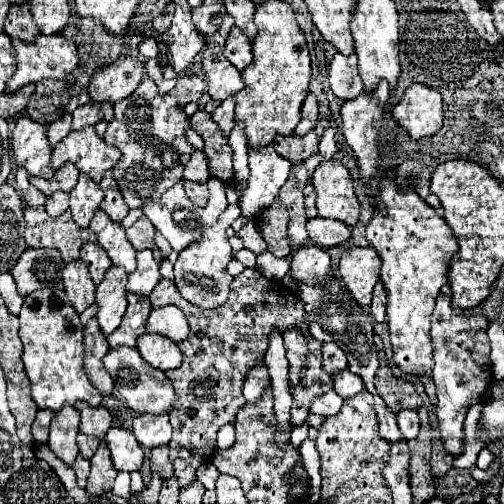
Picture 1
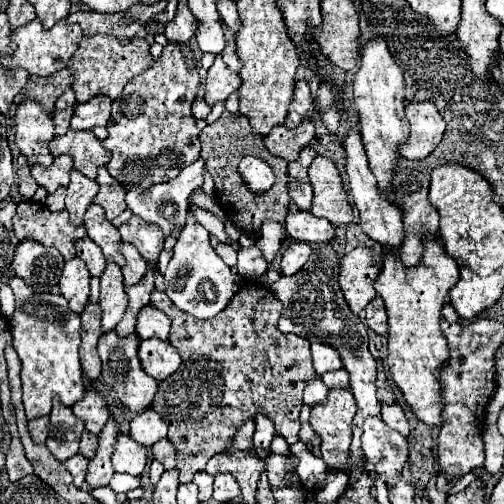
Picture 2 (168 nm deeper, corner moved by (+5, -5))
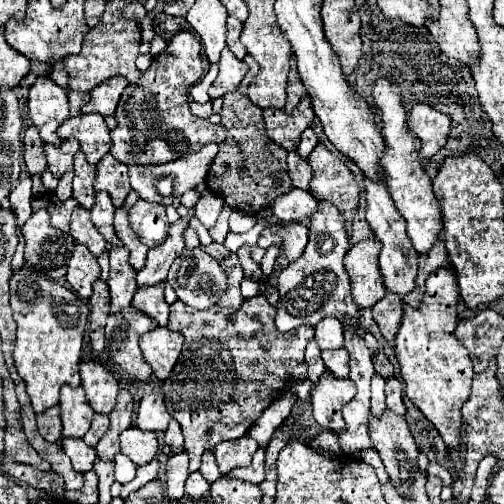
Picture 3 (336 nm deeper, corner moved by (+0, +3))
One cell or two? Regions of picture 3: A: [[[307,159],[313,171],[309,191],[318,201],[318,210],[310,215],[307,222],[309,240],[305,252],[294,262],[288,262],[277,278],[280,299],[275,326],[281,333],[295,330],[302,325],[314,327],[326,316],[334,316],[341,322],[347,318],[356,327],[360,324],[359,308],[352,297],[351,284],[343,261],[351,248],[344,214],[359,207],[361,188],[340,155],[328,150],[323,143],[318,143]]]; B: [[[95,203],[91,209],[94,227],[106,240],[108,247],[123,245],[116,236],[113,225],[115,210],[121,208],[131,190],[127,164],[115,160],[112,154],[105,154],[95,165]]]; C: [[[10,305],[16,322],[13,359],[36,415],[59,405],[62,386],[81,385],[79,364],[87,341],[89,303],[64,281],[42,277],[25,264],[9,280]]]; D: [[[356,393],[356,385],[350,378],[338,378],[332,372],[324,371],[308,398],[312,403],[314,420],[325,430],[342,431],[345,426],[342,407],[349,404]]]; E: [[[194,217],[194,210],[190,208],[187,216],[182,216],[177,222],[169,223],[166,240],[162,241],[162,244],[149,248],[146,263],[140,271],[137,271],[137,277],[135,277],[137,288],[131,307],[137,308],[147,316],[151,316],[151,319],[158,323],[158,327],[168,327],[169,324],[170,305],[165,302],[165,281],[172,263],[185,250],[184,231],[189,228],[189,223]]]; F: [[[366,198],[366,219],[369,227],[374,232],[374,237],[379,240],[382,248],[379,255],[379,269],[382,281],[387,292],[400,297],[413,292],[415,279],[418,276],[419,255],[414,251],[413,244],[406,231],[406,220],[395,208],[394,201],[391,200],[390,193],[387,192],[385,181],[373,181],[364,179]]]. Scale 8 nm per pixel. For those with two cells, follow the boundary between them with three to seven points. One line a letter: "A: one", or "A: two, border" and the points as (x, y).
A: two, border (318, 201), (322, 199), (330, 201), (344, 213)
B: two, border (95, 191), (105, 191), (113, 205), (117, 208)
C: one
D: one
E: two, border (164, 282), (150, 285), (137, 287)
F: one

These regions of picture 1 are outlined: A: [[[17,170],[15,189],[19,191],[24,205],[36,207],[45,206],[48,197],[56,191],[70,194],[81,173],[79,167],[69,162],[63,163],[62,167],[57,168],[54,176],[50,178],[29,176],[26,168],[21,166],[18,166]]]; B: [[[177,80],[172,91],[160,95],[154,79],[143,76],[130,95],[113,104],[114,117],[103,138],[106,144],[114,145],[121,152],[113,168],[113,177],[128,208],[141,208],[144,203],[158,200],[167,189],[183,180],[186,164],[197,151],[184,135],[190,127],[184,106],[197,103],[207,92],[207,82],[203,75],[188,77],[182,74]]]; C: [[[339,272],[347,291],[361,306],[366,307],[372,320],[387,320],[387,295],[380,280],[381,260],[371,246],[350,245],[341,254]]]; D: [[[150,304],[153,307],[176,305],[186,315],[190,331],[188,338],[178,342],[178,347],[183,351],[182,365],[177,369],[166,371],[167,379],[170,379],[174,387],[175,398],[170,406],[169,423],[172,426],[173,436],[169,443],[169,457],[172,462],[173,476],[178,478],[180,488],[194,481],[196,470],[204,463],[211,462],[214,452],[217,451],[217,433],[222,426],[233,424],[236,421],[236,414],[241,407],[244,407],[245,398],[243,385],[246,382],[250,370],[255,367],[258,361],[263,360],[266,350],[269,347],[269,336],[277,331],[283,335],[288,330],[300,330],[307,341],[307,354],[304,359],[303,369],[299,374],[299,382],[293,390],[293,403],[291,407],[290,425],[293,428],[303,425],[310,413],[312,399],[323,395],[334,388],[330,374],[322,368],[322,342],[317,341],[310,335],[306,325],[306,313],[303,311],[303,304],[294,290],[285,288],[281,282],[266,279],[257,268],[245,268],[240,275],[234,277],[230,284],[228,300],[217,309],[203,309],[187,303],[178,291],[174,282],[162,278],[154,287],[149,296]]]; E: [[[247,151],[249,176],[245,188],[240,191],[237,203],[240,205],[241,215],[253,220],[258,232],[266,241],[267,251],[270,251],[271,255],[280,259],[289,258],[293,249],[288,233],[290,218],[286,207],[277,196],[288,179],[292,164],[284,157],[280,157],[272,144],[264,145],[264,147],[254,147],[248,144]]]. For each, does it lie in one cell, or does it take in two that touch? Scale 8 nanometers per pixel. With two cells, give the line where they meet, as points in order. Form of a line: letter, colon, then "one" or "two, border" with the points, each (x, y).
A: two, border (29, 176), (29, 181), (48, 196)
B: one
C: two, border (378, 279), (373, 286), (371, 301), (367, 308)
D: one
E: two, border (276, 198), (264, 208), (253, 219)

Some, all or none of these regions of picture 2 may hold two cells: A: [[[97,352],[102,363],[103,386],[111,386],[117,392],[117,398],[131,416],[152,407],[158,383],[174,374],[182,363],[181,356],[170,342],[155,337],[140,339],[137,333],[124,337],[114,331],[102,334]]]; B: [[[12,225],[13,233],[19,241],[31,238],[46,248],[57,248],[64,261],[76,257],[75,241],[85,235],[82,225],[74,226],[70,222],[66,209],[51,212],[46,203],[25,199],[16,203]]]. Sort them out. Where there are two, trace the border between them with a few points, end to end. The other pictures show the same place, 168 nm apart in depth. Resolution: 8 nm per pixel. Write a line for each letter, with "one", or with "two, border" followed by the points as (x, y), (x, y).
A: two, border (140, 339), (137, 347), (140, 365), (157, 383)
B: one

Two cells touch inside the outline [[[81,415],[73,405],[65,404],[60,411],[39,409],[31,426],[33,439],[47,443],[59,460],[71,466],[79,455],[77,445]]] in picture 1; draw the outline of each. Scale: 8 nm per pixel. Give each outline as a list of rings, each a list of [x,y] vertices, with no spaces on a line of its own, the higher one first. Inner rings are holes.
[[[65,404],[60,411],[55,412],[51,421],[47,444],[59,460],[71,466],[79,455],[77,445],[81,415],[73,405]]]
[[[39,409],[31,426],[33,439],[38,443],[47,443],[50,434],[51,421],[55,417],[55,411]]]

